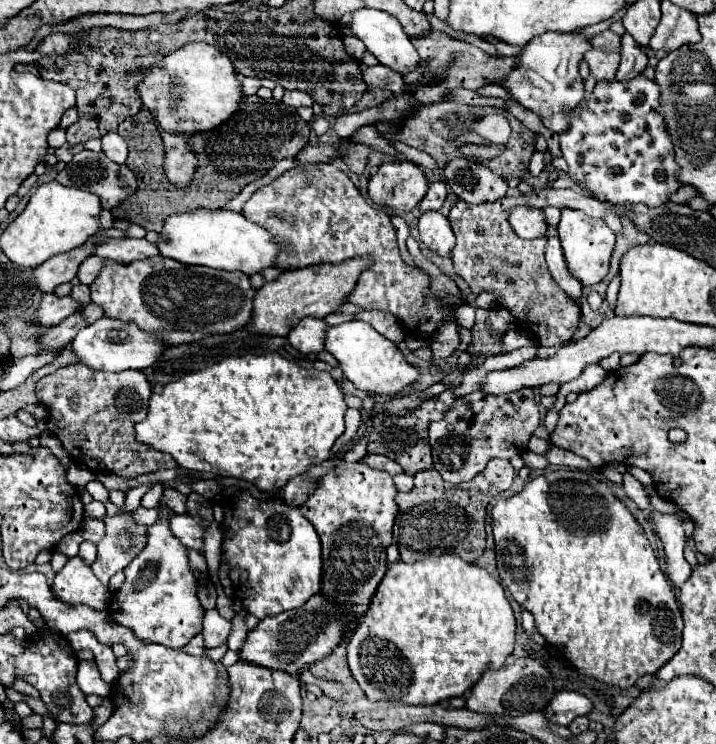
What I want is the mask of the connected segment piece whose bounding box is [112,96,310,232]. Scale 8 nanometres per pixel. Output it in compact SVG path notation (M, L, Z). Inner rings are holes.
M246 96L240 102L240 110L220 124L216 130L208 132L196 132L190 134L188 142L194 154L198 154L200 164L194 172L194 178L188 186L174 186L166 180L164 174L164 142L162 136L152 122L150 110L144 108L144 128L142 128L142 114L136 114L128 120L124 120L118 126L118 134L128 142L130 154L126 160L126 166L136 174L138 178L138 190L128 196L122 204L112 208L112 216L128 222L140 224L144 230L162 230L162 222L166 214L192 210L192 208L222 208L226 202L230 202L236 194L242 192L242 188L258 178L262 178L278 160L296 156L306 144L310 126L306 120L302 120L296 112L296 108L286 106L284 102L276 100L262 100L260 96Z

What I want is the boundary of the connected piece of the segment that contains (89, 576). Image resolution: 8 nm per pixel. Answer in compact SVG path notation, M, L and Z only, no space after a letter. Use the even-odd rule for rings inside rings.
M82 556L68 558L66 566L54 578L54 594L70 604L86 604L92 608L106 608L106 592L92 572L92 568L82 560Z

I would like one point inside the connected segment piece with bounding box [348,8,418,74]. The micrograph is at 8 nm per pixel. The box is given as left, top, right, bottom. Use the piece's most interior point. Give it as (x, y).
(382, 35)

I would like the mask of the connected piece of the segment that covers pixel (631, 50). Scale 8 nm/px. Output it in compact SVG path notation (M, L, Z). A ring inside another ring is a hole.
M626 32L622 34L622 60L620 68L616 72L616 78L632 78L634 74L640 74L648 66L648 58L642 52L642 46Z

